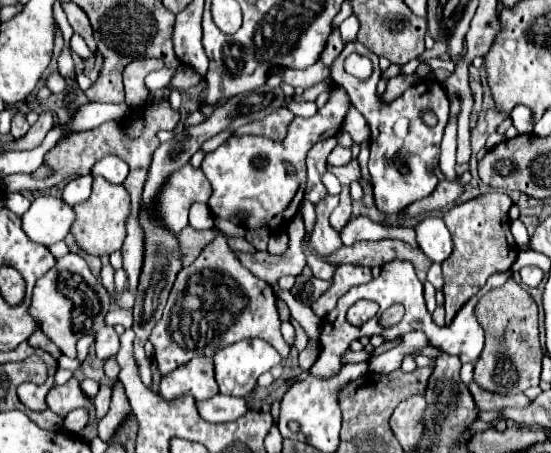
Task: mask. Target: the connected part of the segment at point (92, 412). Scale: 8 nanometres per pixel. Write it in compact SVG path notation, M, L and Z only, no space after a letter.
M70 378L66 384L54 386L48 392L48 396L46 396L46 404L48 404L48 408L52 412L56 412L62 418L66 418L66 414L70 410L76 410L76 408L84 408L88 412L90 420L96 418L96 406L84 394L84 390L80 388L80 380L78 378Z

